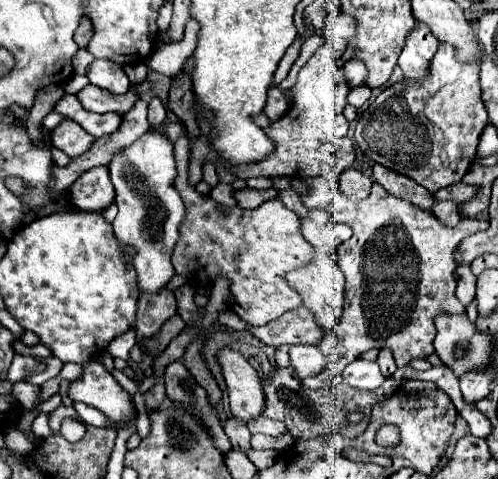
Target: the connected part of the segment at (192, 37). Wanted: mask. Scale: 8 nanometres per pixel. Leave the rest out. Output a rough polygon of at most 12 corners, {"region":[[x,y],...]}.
{"region":[[189,19],[185,37],[155,45],[145,65],[175,77],[195,49],[199,25]]}

